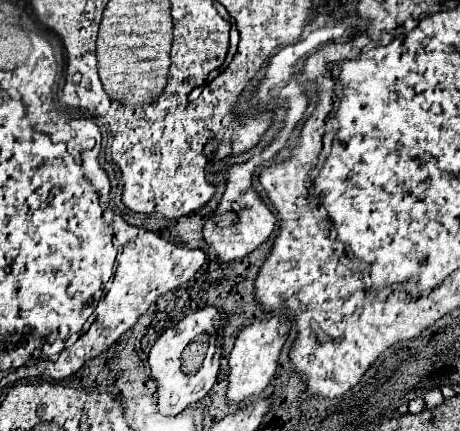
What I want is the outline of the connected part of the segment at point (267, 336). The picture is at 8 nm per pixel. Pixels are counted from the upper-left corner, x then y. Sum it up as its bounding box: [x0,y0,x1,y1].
[226,317,286,405]

